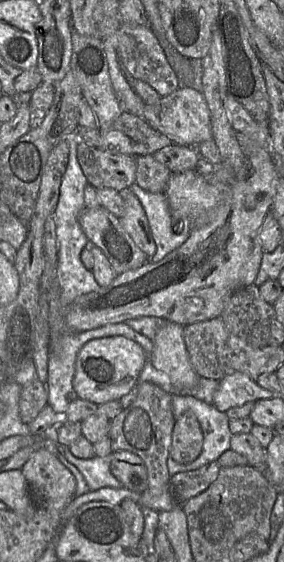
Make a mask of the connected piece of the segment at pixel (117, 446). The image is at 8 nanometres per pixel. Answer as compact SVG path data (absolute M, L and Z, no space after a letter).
M141 382L137 386L138 393L135 400L114 418L108 436L113 452L130 451L143 460L147 470L148 489L159 489L168 486L171 477L167 459L175 423L172 411L173 394L151 382Z

